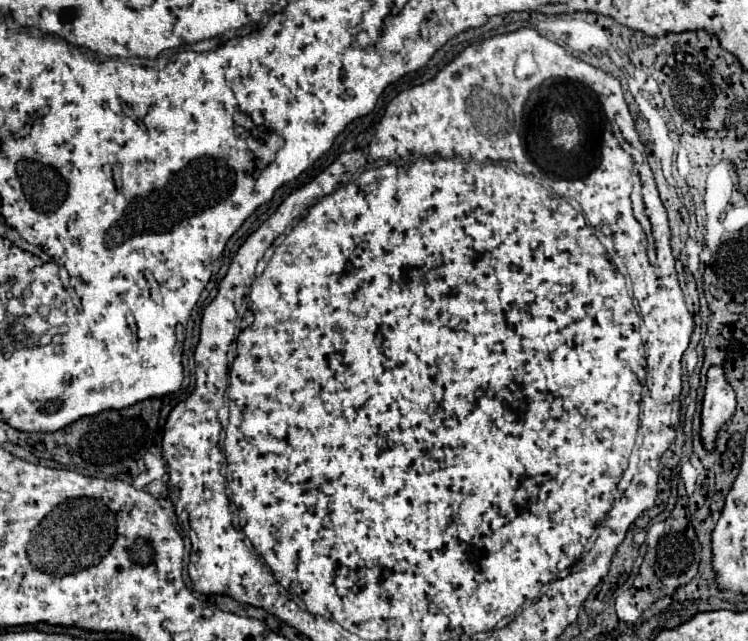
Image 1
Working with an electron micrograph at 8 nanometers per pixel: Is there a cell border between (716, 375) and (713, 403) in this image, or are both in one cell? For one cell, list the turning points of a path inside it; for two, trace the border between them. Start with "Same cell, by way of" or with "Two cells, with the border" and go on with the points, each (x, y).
Same cell, by way of (715, 390)

